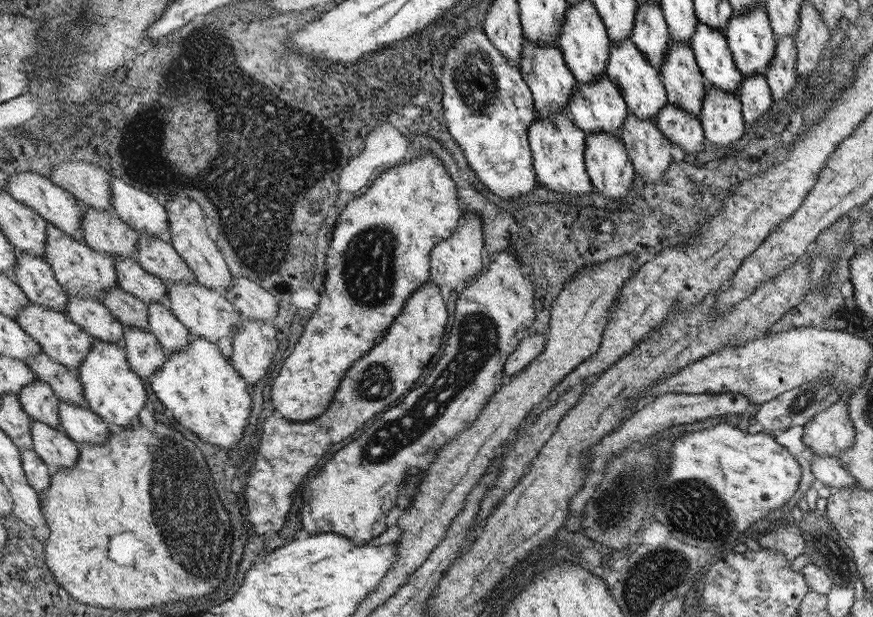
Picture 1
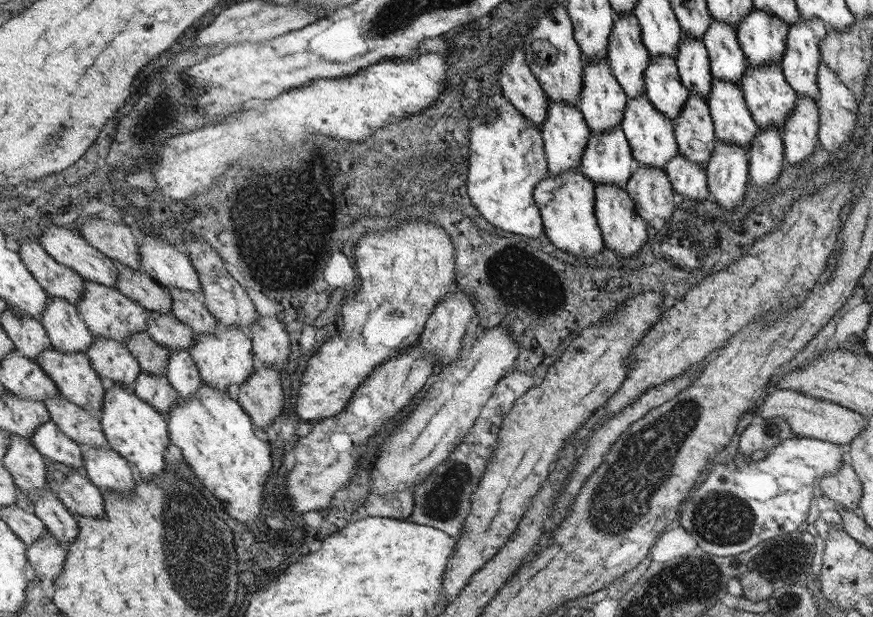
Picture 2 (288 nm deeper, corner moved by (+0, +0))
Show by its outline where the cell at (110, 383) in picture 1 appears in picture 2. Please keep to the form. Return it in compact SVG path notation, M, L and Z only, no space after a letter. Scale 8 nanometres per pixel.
M117 382L105 384L105 402L99 414L103 434L107 438L109 448L121 454L127 462L131 462L137 468L141 480L153 480L155 476L159 476L163 468L163 452L167 448L169 432L169 424L165 424L165 420L167 418L163 418L163 414L159 414L153 406L149 406L145 400L133 394L131 388L125 388Z

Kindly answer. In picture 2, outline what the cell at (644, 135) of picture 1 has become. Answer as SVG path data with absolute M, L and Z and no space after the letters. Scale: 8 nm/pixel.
M641 166L635 168L633 176L629 178L625 190L629 192L633 204L637 206L637 214L647 222L651 222L653 218L659 220L669 220L675 204L673 204L673 194L671 188L673 184L667 178L667 170L661 172L661 168L649 168L649 166Z

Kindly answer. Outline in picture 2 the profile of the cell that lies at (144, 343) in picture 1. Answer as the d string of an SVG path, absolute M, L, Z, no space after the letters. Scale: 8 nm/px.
M141 372L133 382L131 390L163 416L169 414L179 402L177 390L169 384L169 380L163 374Z

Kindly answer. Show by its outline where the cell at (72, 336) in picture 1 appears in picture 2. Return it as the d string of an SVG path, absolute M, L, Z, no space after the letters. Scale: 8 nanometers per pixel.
M47 348L37 356L37 364L53 380L53 384L59 388L59 392L65 396L65 400L73 402L75 406L87 410L93 416L101 414L103 402L105 402L105 382L101 382L101 378L97 376L95 368L91 366L91 362L85 354L81 354L81 352L69 354L69 352Z

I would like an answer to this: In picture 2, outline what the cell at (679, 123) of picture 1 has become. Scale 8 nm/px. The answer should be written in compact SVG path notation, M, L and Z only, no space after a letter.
M681 154L667 164L667 178L673 184L673 192L685 200L703 200L707 196L705 168L685 160Z

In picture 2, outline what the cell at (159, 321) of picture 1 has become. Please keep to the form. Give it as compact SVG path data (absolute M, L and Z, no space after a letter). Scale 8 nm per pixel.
M179 348L169 350L169 366L167 366L165 378L177 390L179 398L191 398L193 394L199 392L199 388L203 384L203 378L199 374L199 368L193 362L191 354L187 350L179 350Z

